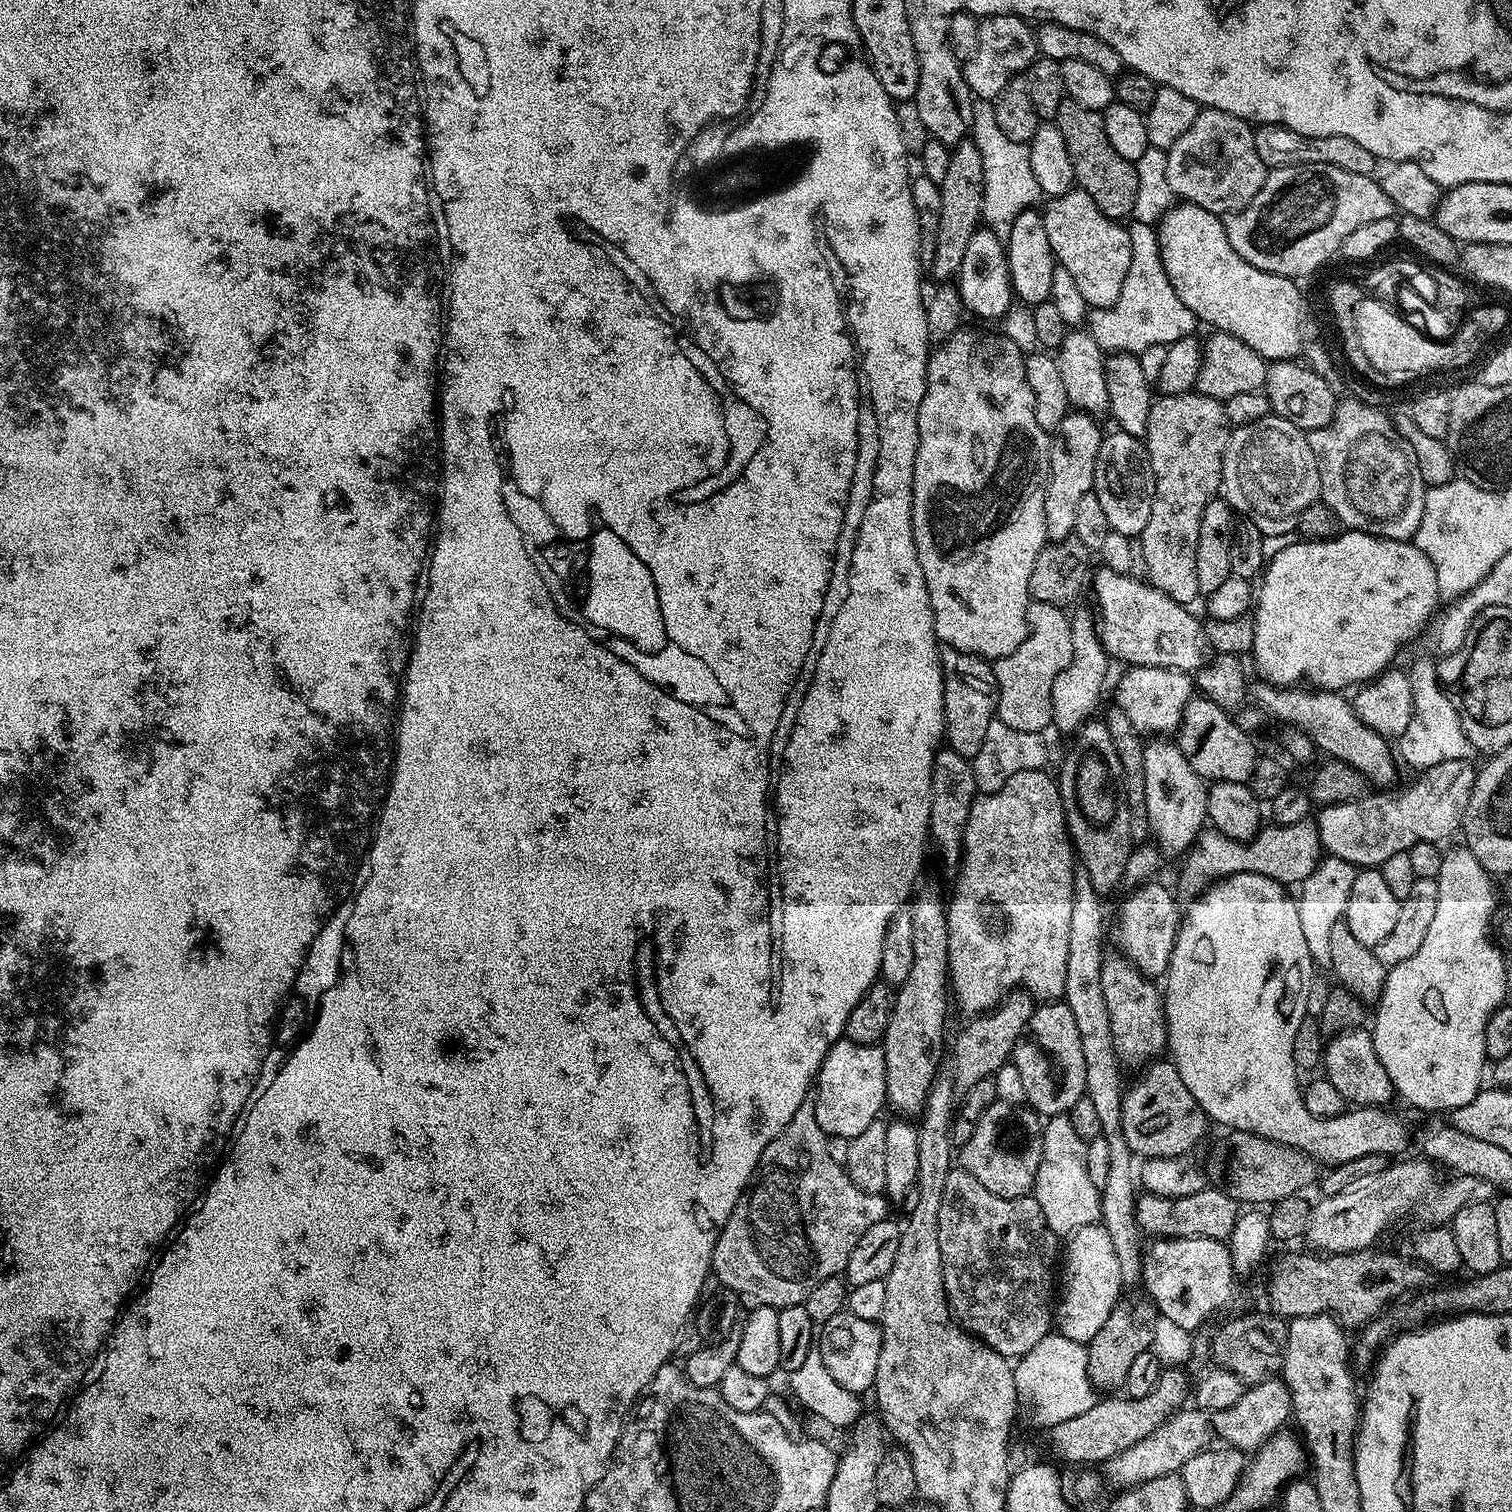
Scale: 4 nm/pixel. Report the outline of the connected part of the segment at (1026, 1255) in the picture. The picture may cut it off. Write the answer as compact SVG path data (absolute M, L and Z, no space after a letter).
M953 1167L946 1178L946 1186L942 1189L942 1204L938 1206L938 1240L939 1250L942 1253L944 1292L947 1294L949 1308L952 1309L957 1323L964 1331L983 1341L987 1348L993 1348L998 1354L1009 1358L1025 1356L1027 1352L1034 1350L1034 1346L1038 1346L1038 1342L1042 1342L1044 1336L1049 1335L1054 1324L1054 1277L1058 1272L1058 1252L1056 1256L1058 1238L1047 1225L1042 1206L1038 1205L1035 1196L1029 1194L1015 1196L1012 1199L1002 1198L993 1191L986 1190L986 1186L982 1186L982 1182L978 1182L978 1178L974 1178L974 1174L970 1174L965 1168Z

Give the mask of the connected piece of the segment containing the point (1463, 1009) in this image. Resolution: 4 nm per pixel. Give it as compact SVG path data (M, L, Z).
M1466 846L1460 848L1447 849L1442 858L1442 870L1436 875L1435 881L1438 886L1438 907L1434 914L1430 931L1426 933L1426 939L1422 942L1418 954L1414 954L1414 958L1406 958L1406 962L1398 962L1391 965L1388 969L1388 977L1384 983L1384 989L1380 995L1380 999L1374 1005L1376 1017L1374 1015L1370 1020L1370 1031L1372 1041L1374 1042L1374 1050L1378 1054L1378 1062L1382 1062L1382 1066L1386 1070L1386 1074L1390 1074L1390 1082L1392 1083L1395 1095L1401 1096L1408 1104L1413 1104L1416 1108L1421 1108L1424 1112L1444 1112L1451 1114L1456 1108L1466 1106L1466 1102L1470 1102L1470 1098L1477 1096L1482 1090L1480 1084L1480 1075L1486 1072L1486 1057L1484 1054L1484 1035L1486 1034L1486 1022L1488 1016L1493 1010L1499 1008L1505 1003L1508 992L1508 968L1504 965L1504 956L1499 952L1497 945L1489 939L1484 939L1484 920L1493 920L1488 916L1488 908L1498 908L1498 888L1494 883L1493 877L1478 862L1478 858L1474 858L1474 854Z

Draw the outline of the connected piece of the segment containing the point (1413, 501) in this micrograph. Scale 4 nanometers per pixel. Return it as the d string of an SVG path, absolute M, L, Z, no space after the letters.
M1341 399L1330 423L1307 433L1307 438L1318 466L1322 501L1337 515L1345 529L1381 536L1383 540L1411 541L1415 537L1422 522L1426 485L1418 474L1411 448L1398 435L1390 416L1388 420L1386 413L1360 400Z

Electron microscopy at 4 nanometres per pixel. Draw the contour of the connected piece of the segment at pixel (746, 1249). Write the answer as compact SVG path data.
M815 1099L804 1100L802 1106L794 1110L794 1118L786 1122L786 1130L766 1146L752 1183L720 1232L712 1255L712 1272L723 1287L738 1294L745 1309L770 1306L779 1310L803 1304L818 1282L843 1273L850 1253L858 1246L858 1238L862 1238L874 1222L882 1222L889 1215L889 1201L879 1192L867 1192L854 1186L843 1164L830 1158L827 1142L828 1135L818 1126Z

